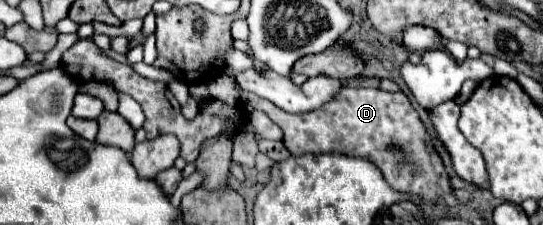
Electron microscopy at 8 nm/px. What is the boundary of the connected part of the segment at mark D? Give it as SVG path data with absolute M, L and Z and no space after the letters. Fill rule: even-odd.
M341 86L331 102L305 114L289 114L275 104L269 104L267 100L242 89L240 94L242 103L265 112L283 130L283 144L291 156L301 156L305 152L343 152L347 156L363 156L377 164L393 190L413 192L423 200L445 206L457 204L443 162L429 142L429 134L419 120L419 114L413 110L409 98L403 92Z

